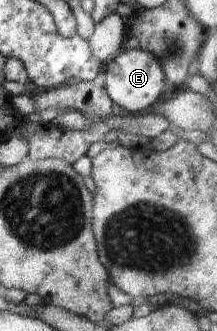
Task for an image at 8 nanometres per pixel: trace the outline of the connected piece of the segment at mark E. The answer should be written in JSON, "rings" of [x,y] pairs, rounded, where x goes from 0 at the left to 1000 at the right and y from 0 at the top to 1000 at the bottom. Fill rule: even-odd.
{"rings":[[[645,145],[562,154],[470,211],[475,266],[525,317],[581,335],[654,344],[719,323],[714,305],[756,275],[760,227],[714,166]]]}

